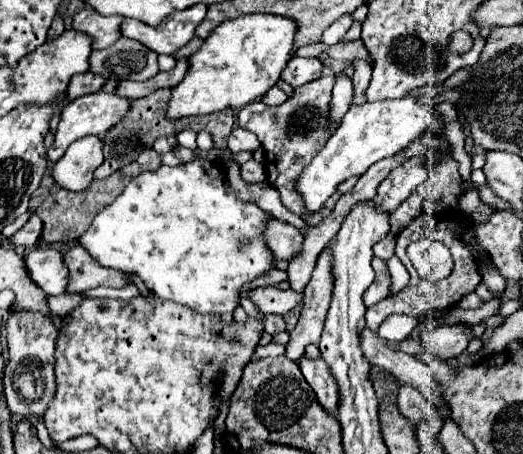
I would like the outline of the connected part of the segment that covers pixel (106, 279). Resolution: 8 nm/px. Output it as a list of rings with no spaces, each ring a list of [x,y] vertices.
[[[68,246],[64,252],[64,264],[68,266],[70,278],[68,278],[68,286],[66,292],[84,292],[96,286],[112,286],[112,288],[120,288],[130,284],[126,280],[126,276],[122,272],[116,272],[112,268],[100,268],[100,264],[96,264],[88,252],[84,252],[84,248],[76,246]]]

